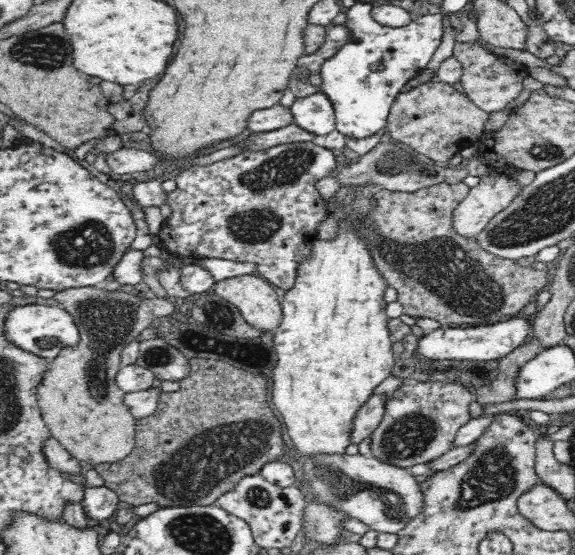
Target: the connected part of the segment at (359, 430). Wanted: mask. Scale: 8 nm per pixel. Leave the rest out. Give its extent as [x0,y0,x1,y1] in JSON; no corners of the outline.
[349,396,388,445]

